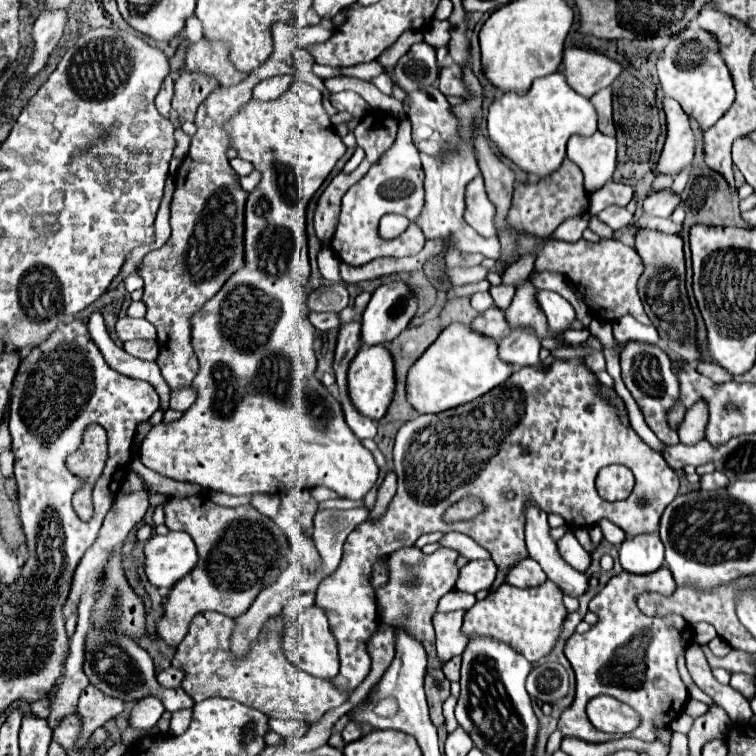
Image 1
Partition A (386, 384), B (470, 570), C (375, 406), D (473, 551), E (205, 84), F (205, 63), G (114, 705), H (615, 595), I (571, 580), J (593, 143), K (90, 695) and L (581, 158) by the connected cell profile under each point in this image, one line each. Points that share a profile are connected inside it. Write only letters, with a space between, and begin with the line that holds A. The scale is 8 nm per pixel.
A C
B
D
E
F
G K
H
I
J L

